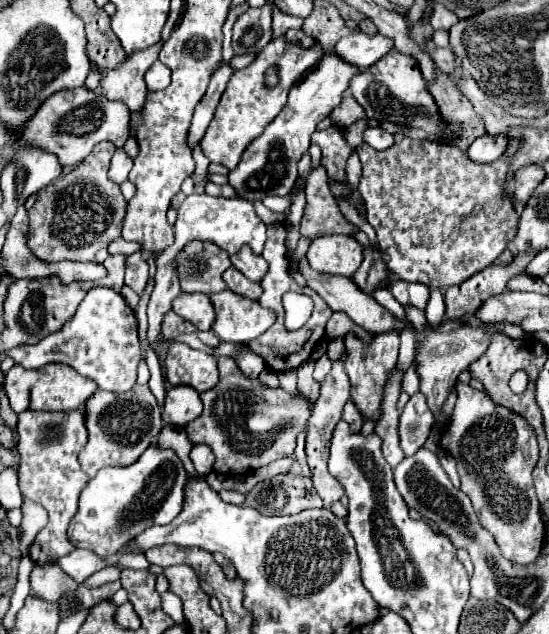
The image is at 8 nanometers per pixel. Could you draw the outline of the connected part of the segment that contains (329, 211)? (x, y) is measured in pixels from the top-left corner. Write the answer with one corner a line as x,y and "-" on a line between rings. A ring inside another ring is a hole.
318,166
306,176
306,210
300,220
300,234
304,238
318,238
326,234
354,234
356,226
340,212
338,202
330,190
324,168

